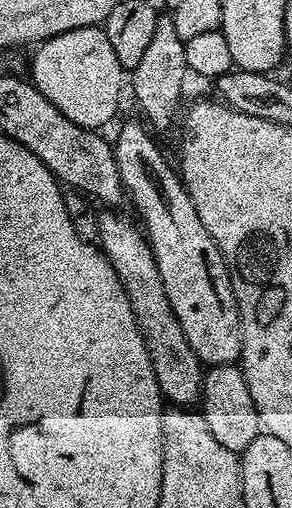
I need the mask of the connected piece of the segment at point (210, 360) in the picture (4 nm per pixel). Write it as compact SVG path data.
M137 119L121 127L116 141L114 137L120 183L130 205L132 201L140 212L139 224L158 263L166 299L170 299L170 307L174 307L174 315L178 315L178 327L182 327L186 343L190 343L194 355L198 355L205 366L231 365L239 362L242 339L240 312L228 264L210 231L202 227L202 219L198 219L198 211L194 211L194 203L184 190L179 172L168 166L163 151L151 135L145 122Z

